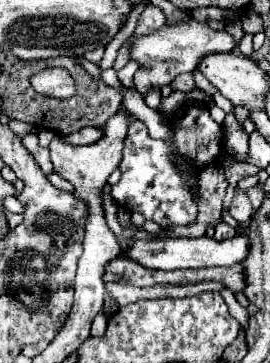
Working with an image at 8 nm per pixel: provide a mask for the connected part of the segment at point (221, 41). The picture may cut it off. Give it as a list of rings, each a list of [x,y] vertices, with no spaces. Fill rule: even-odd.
[[[190,18],[186,22],[178,24],[166,24],[164,28],[140,36],[132,40],[132,60],[138,62],[138,72],[134,76],[134,84],[142,96],[146,96],[150,90],[162,90],[168,86],[182,72],[194,72],[200,60],[212,52],[232,52],[234,38],[226,30],[212,30],[206,22]]]

